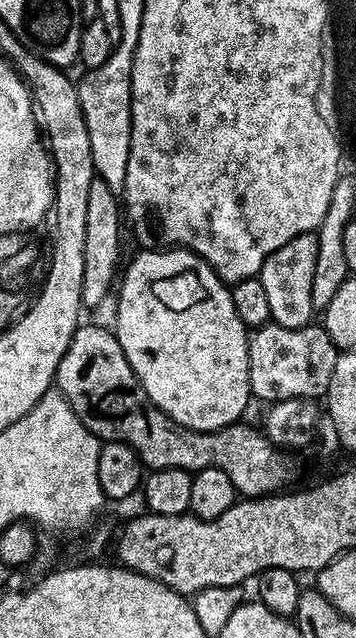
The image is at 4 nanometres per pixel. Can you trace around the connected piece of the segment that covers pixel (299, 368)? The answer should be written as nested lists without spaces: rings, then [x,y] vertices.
[[[275,324],[257,326],[254,336],[248,340],[251,397],[261,398],[264,404],[291,398],[312,400],[323,397],[339,353],[323,327],[314,324],[302,329],[282,328]]]

